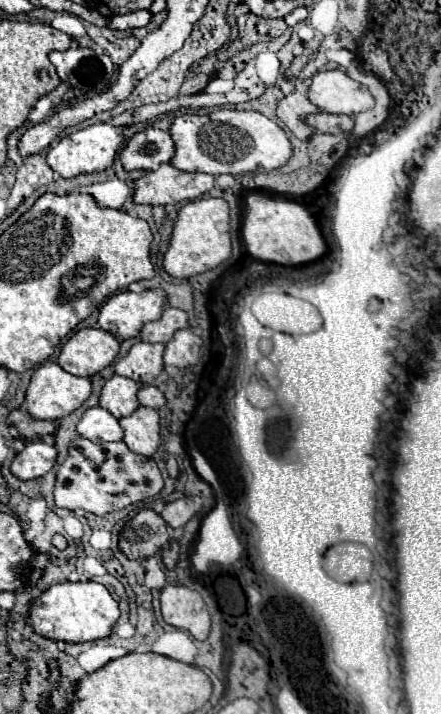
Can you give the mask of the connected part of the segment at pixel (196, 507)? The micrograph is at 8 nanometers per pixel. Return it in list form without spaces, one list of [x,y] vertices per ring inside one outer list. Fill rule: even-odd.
[[[187,497],[187,499],[177,499],[173,503],[167,503],[165,509],[161,511],[161,517],[175,529],[187,525],[187,521],[199,513],[203,507],[201,497]]]

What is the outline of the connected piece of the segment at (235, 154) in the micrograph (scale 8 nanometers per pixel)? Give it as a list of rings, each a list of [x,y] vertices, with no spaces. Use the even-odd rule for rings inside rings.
[[[217,109],[209,115],[179,115],[169,131],[175,137],[177,151],[171,159],[181,171],[201,171],[209,175],[245,175],[251,171],[269,171],[283,167],[293,149],[285,131],[257,111],[237,111],[237,109]],[[249,137],[251,143],[241,149],[241,139]]]

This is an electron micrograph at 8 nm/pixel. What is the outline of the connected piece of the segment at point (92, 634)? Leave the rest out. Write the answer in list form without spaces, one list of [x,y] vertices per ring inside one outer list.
[[[65,581],[49,587],[39,599],[35,599],[29,617],[35,633],[39,633],[41,637],[65,643],[85,643],[85,641],[107,639],[111,635],[111,629],[119,619],[119,605],[111,597],[107,587],[101,583]]]

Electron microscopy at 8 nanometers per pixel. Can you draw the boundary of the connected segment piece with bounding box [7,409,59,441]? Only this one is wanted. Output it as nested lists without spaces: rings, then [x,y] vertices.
[[[13,409],[13,411],[9,413],[7,421],[17,427],[19,437],[25,439],[25,441],[39,441],[41,437],[55,433],[57,427],[59,427],[57,421],[33,419],[25,409]]]

